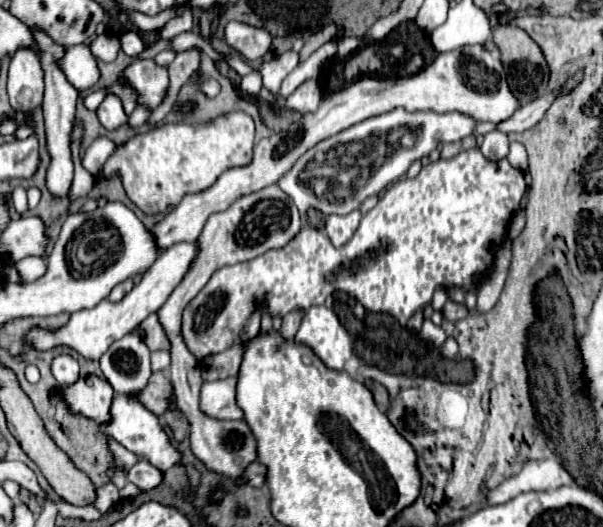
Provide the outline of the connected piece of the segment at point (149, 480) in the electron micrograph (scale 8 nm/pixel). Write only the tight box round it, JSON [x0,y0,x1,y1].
[129,462,163,491]

